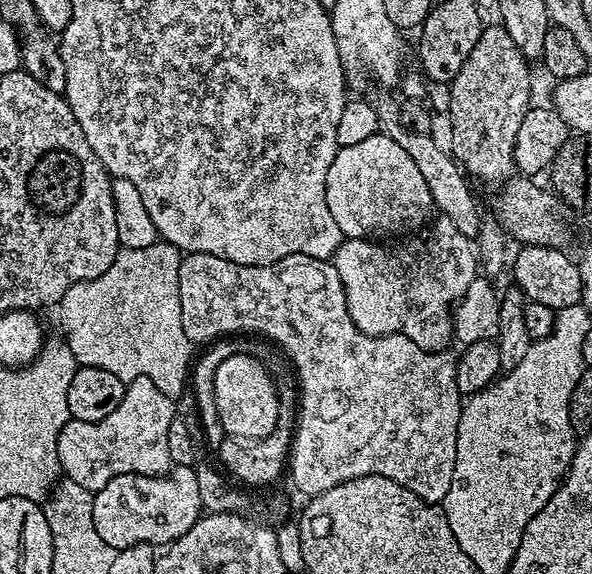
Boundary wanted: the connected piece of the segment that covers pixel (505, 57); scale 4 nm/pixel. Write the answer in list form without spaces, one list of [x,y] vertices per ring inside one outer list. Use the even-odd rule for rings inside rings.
[[[499,23],[486,26],[477,47],[449,83],[451,91],[450,152],[472,177],[504,184],[516,172],[515,144],[523,116],[533,105],[531,66],[517,44]]]

